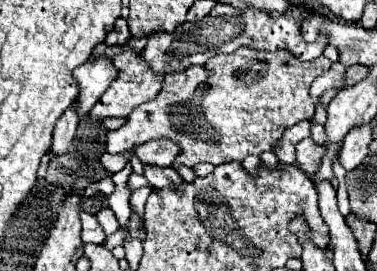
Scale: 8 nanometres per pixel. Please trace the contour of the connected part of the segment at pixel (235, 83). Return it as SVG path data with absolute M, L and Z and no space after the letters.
M238 48L232 54L218 54L204 66L192 66L190 70L186 70L186 74L166 76L162 90L154 100L134 108L122 128L106 134L104 152L120 154L122 150L130 150L144 142L166 138L180 148L178 156L172 162L174 170L178 170L180 166L194 168L202 162L212 162L214 166L224 162L242 162L250 154L260 156L262 152L272 152L274 144L282 138L286 128L314 116L314 102L308 94L310 84L316 76L324 74L330 64L332 62L326 56L302 62L288 50L256 52L250 48Z

